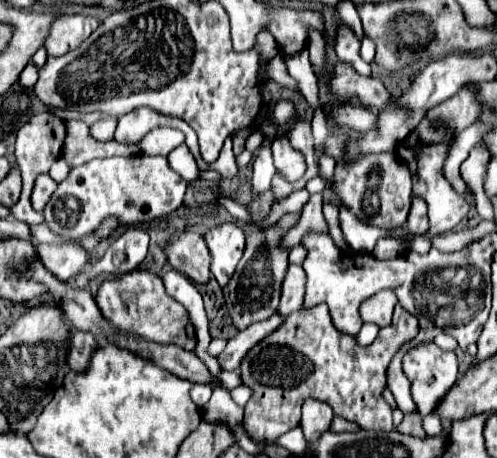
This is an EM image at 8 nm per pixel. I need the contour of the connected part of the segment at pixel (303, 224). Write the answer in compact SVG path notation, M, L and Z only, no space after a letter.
M320 193L310 197L310 201L304 205L300 213L300 223L294 229L290 229L290 233L286 233L284 237L284 245L288 245L288 249L294 247L296 243L302 243L304 235L308 233L328 233L328 225L322 215L322 205L323 196Z

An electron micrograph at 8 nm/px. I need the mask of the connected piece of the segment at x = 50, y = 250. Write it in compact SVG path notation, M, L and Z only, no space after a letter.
M50 243L38 245L38 255L42 257L46 249L46 261L42 261L60 281L68 281L70 275L76 275L84 269L84 263L90 261L90 255L80 243Z

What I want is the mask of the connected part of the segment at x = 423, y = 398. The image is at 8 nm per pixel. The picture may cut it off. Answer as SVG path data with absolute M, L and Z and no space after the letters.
M426 343L426 345L416 347L410 353L406 353L402 365L406 369L406 377L412 383L412 399L418 405L418 413L422 417L432 413L434 405L448 393L448 389L458 379L458 359L456 359L456 355L452 351L442 351L434 343Z

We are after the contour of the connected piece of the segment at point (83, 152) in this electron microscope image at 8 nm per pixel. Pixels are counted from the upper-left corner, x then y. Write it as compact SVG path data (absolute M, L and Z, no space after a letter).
M66 121L66 137L62 157L70 167L84 165L96 157L108 155L136 155L140 149L136 145L122 145L118 141L96 141L84 121Z

